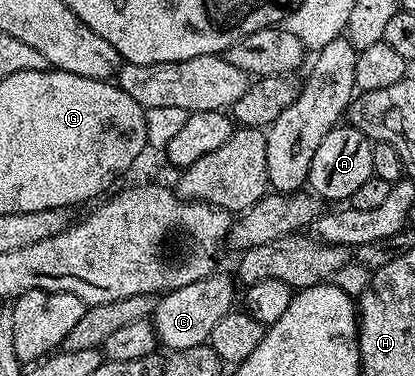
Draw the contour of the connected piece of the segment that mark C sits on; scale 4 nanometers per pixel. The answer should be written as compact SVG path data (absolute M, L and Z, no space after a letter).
M215 272L204 280L193 281L184 288L166 291L158 298L152 321L159 343L169 351L183 350L203 345L209 341L210 334L223 316L235 307L233 277Z

